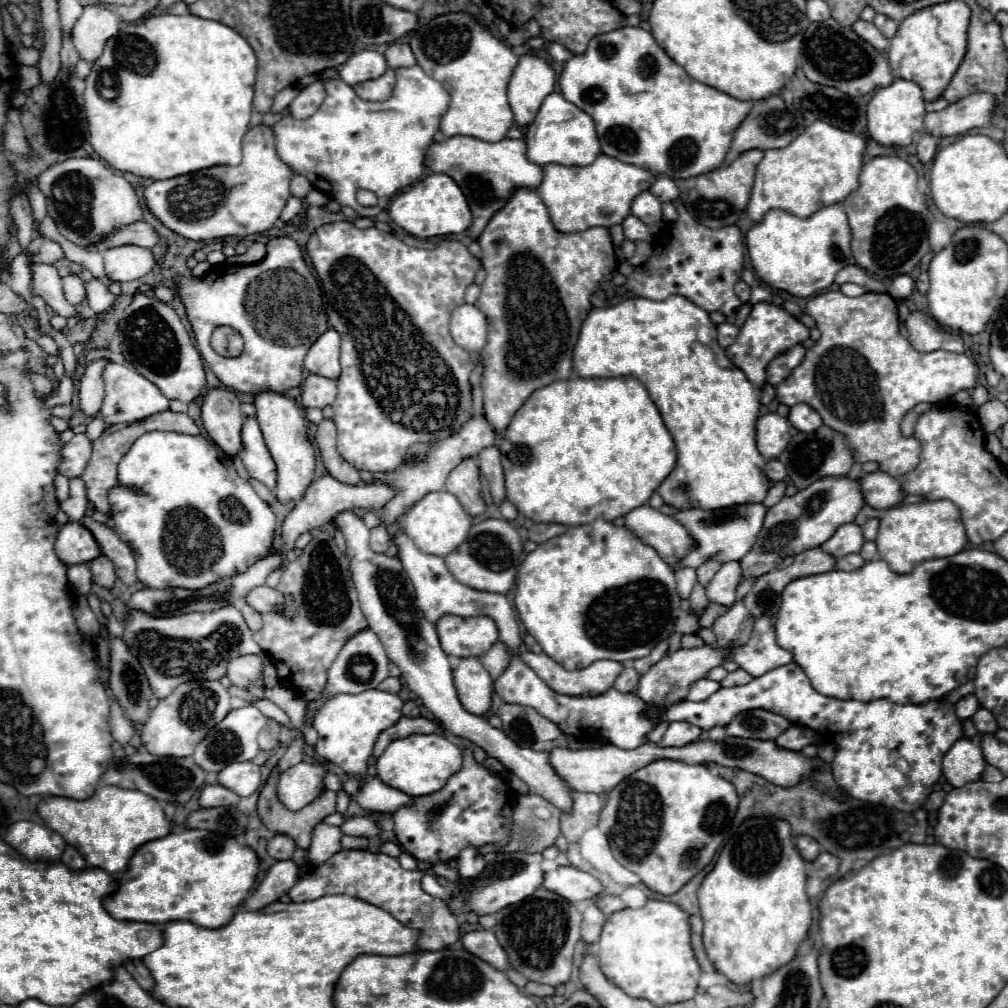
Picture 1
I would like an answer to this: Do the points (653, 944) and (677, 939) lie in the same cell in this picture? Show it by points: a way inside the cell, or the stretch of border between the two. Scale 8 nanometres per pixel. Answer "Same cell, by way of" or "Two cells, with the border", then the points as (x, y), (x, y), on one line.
Same cell, by way of (666, 945)

